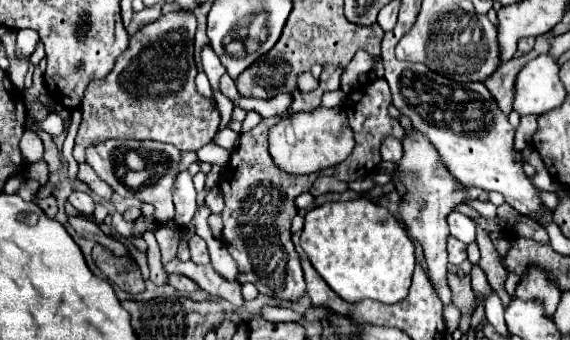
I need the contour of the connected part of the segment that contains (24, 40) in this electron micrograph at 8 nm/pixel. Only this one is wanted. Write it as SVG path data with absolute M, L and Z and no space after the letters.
M18 30L18 40L16 40L16 52L22 56L30 56L34 52L34 46L38 42L38 34L34 30Z

